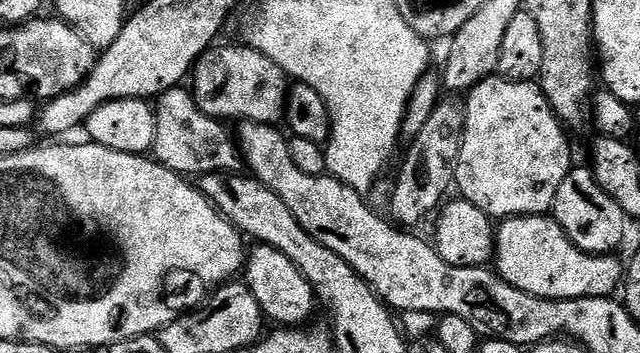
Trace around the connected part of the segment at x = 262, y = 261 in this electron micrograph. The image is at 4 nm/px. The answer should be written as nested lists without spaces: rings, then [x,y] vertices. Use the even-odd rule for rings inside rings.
[[[260,245],[254,246],[248,252],[243,268],[243,282],[251,289],[255,301],[259,301],[261,314],[270,324],[278,328],[300,328],[313,315],[315,308],[315,296],[313,286],[295,269],[295,261],[291,257],[279,253],[279,249],[271,249]],[[245,275],[245,276],[244,276]]]

